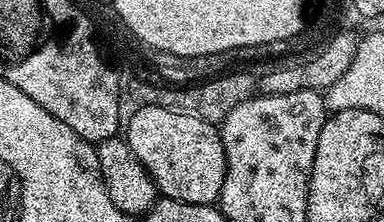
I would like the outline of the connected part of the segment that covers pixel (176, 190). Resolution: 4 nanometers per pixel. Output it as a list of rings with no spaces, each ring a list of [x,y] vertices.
[[[141,106],[132,111],[132,119],[126,122],[126,141],[130,152],[142,160],[142,168],[150,172],[157,191],[163,197],[182,200],[186,204],[211,206],[219,203],[222,182],[226,180],[226,152],[222,148],[219,129],[194,113],[180,113],[170,108]]]

